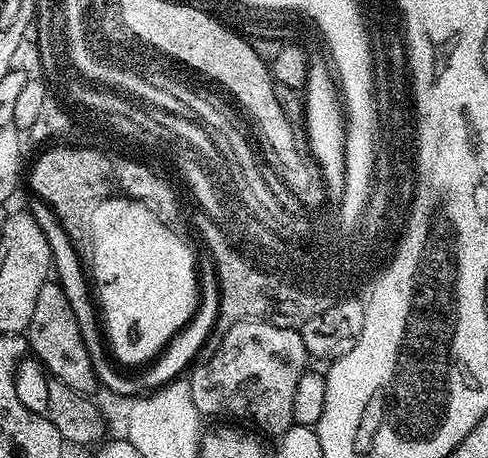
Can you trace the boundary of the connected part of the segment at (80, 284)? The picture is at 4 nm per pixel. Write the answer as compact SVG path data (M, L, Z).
M36 197L30 198L30 200L29 207L27 207L28 214L35 217L39 229L43 229L43 237L47 237L47 245L51 249L51 257L53 258L52 274L55 276L55 282L60 285L67 297L67 305L71 305L71 313L75 313L75 321L79 321L79 333L83 333L83 345L87 345L87 353L91 357L91 365L97 374L98 384L102 388L106 387L107 390L114 391L117 395L140 397L148 392L156 391L159 387L164 387L166 383L172 383L184 372L181 370L185 366L188 368L198 358L201 346L212 333L213 323L217 319L217 311L220 305L220 285L217 281L216 265L213 260L209 257L196 260L199 302L197 310L193 313L193 318L173 336L173 340L165 346L164 351L152 363L136 373L126 373L115 366L106 340L103 338L99 311L95 306L94 296L91 294L91 279L87 274L86 264L84 267L80 257L77 256L78 244L71 241L71 237L65 232L59 221L59 217L51 209L51 205L47 205L43 200Z

